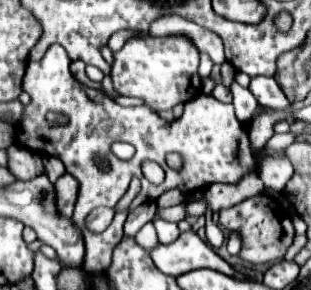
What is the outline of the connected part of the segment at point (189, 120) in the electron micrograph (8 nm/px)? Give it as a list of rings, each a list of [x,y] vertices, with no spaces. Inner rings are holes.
[[[52,45],[40,61],[29,61],[23,77],[23,90],[30,95],[30,105],[24,111],[22,123],[16,127],[16,141],[22,147],[38,151],[44,157],[58,157],[66,165],[66,171],[74,175],[80,183],[78,201],[74,207],[72,221],[82,229],[86,255],[84,269],[86,273],[102,273],[110,267],[112,251],[122,241],[122,227],[126,221],[126,211],[118,211],[102,233],[92,233],[86,227],[86,217],[96,207],[114,207],[118,199],[126,193],[132,177],[142,181],[142,191],[132,201],[130,209],[144,205],[146,201],[156,201],[168,189],[180,189],[184,195],[192,195],[198,189],[204,189],[212,183],[238,183],[248,173],[258,173],[262,157],[286,157],[284,149],[260,149],[256,151],[246,137],[246,127],[236,119],[234,107],[216,101],[212,95],[200,93],[190,99],[184,107],[184,115],[172,123],[164,121],[158,113],[146,105],[122,107],[110,101],[100,91],[92,91],[74,79],[70,71],[71,60],[60,45]],[[54,111],[68,119],[66,125],[56,125],[46,121],[46,113]],[[114,141],[126,141],[136,147],[136,153],[130,161],[120,161],[110,153]],[[166,153],[180,153],[184,157],[182,171],[166,171],[166,181],[162,185],[152,185],[144,179],[140,171],[140,161],[152,159],[164,167]],[[98,155],[106,159],[108,169],[98,165]]]

